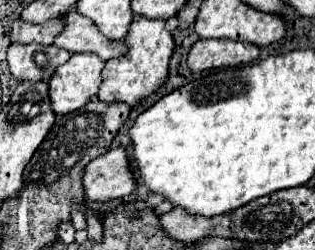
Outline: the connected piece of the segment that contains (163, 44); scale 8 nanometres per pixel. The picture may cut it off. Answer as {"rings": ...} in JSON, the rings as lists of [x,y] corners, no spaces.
{"rings":[[[133,17],[133,23],[129,25],[129,33],[123,39],[127,45],[127,53],[123,57],[105,61],[105,67],[101,71],[103,83],[99,89],[101,101],[125,101],[129,105],[135,105],[143,97],[157,91],[169,73],[169,57],[173,53],[173,35],[165,29],[163,19],[149,19],[149,17]]]}

